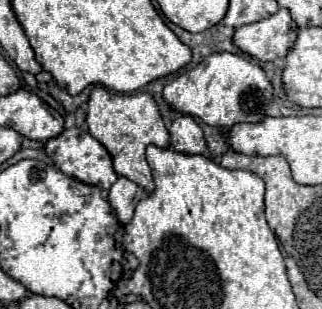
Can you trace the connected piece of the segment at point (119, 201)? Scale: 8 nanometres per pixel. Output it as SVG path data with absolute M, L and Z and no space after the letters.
M119 177L111 189L109 189L109 205L115 209L117 213L117 219L121 225L127 225L133 217L133 211L135 211L135 205L145 197L145 191L129 181L127 177Z

